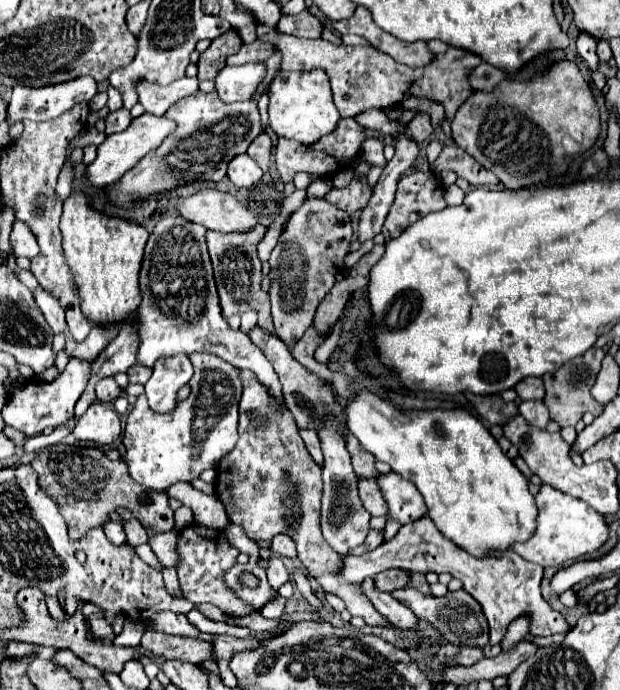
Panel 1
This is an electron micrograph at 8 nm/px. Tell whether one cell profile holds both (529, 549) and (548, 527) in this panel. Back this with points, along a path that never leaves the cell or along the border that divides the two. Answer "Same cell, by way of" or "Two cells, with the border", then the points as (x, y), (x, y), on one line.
Same cell, by way of (538, 540)

